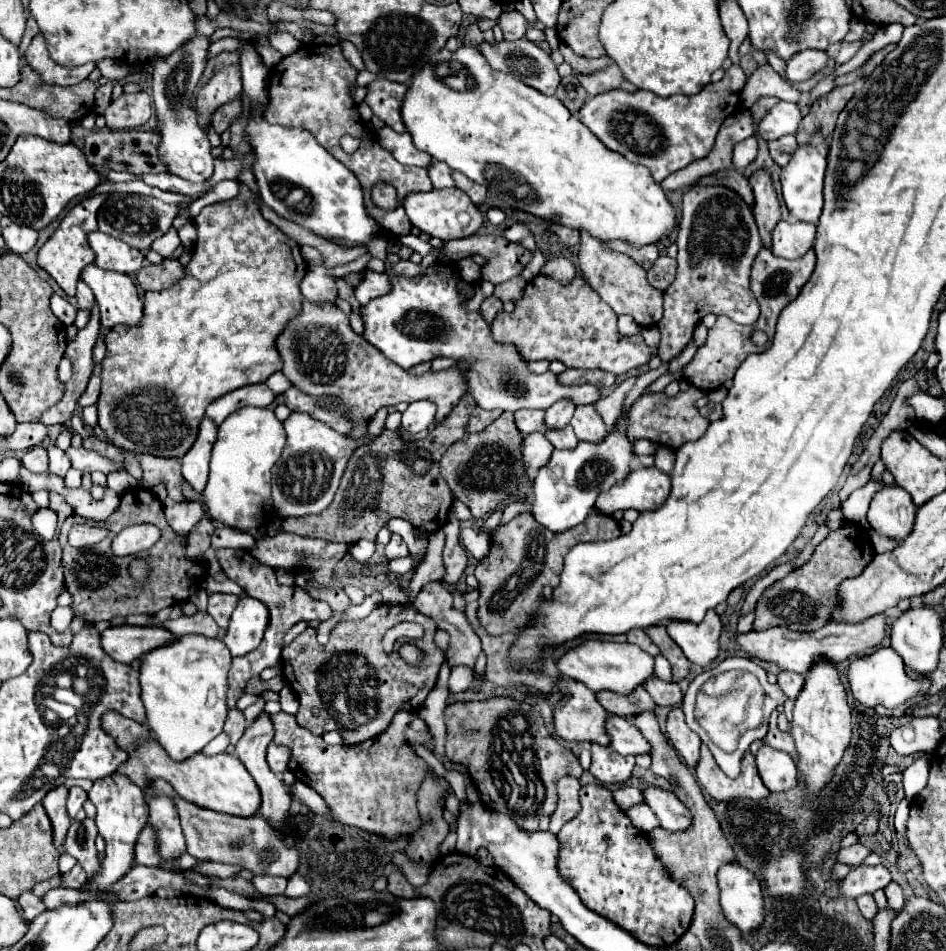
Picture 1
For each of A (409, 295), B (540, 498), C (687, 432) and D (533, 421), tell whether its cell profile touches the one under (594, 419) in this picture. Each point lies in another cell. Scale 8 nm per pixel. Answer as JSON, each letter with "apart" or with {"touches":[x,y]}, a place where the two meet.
{"A":{"touches":[586,403]},"B":{"touches":[596,441]},"C":"apart","D":"apart"}

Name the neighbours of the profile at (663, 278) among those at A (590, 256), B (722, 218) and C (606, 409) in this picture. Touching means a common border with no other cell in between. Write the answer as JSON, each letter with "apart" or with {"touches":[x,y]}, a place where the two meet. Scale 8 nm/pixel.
{"A":{"touches":[650,283]},"B":{"touches":[675,275]},"C":"apart"}

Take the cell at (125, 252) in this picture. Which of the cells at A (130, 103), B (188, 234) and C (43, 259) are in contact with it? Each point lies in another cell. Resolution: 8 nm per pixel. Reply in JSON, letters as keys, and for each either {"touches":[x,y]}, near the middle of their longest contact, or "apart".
{"A":"apart","B":"apart","C":{"touches":[89,245]}}

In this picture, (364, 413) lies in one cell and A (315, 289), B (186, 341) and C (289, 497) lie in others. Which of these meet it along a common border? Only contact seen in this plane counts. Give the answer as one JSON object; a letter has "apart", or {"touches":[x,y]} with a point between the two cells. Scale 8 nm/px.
{"A":{"touches":[319,302]},"B":{"touches":[282,331]},"C":{"touches":[355,440]}}

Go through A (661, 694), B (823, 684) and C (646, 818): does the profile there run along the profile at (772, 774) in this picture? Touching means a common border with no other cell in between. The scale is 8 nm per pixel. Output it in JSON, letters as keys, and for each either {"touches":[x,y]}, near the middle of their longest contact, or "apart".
{"A":"apart","B":{"touches":[797,768]},"C":"apart"}

